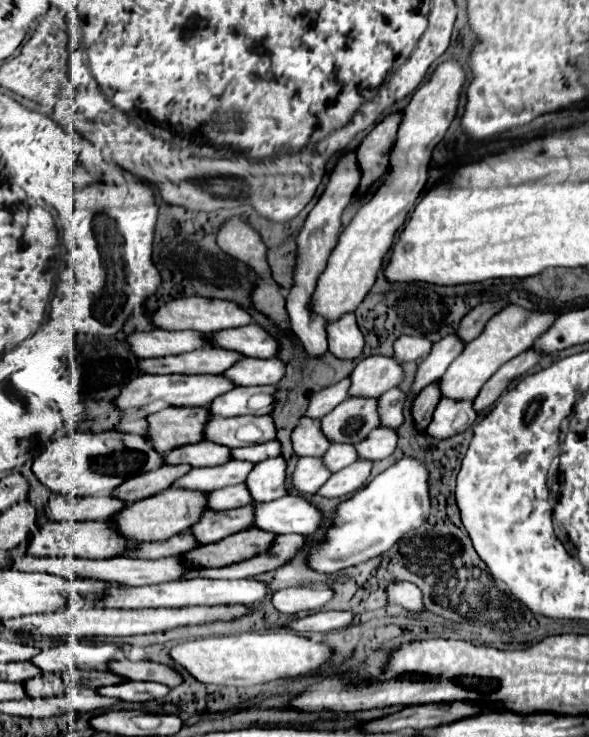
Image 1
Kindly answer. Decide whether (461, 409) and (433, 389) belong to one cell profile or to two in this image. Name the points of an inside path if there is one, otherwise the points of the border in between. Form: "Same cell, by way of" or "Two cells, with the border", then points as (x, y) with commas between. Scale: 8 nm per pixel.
Two cells, with the border (425, 432), (442, 397)

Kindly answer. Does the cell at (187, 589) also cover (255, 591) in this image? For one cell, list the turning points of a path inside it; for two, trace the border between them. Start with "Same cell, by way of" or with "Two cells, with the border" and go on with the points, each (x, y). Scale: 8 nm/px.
Same cell, by way of (208, 585)

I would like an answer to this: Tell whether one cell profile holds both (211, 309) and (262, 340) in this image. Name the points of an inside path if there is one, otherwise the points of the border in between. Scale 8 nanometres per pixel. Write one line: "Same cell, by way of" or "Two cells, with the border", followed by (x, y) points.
Two cells, with the border (208, 335), (226, 329), (248, 326), (249, 324), (254, 323)

